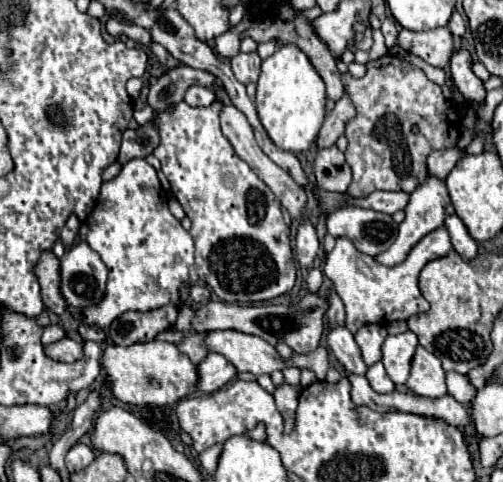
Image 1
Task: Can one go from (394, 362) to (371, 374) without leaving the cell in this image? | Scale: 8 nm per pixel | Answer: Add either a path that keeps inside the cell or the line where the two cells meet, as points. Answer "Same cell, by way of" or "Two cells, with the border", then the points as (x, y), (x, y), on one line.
Two cells, with the border (381, 361), (384, 364), (388, 377), (390, 377), (390, 379), (397, 385), (397, 388)

